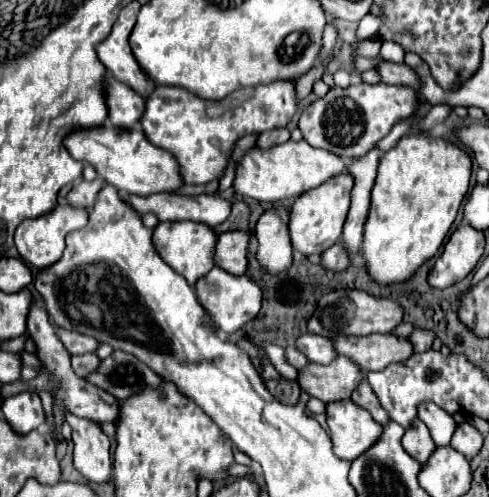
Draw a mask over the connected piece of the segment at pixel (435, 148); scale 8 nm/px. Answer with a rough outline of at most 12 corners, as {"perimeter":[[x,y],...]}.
{"perimeter":[[411,132],[381,156],[361,248],[405,284],[467,194],[469,156]]}

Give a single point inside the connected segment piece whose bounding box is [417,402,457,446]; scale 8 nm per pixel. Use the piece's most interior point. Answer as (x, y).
(440, 424)

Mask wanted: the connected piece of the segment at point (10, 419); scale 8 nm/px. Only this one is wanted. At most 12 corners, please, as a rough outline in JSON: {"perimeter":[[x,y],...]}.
{"perimeter":[[33,392],[9,396],[3,418],[17,434],[45,422],[41,400]]}

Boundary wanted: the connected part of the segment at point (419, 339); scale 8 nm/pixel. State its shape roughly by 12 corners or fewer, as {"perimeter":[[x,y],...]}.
{"perimeter":[[413,330],[413,352],[429,350],[435,336],[429,330]]}

